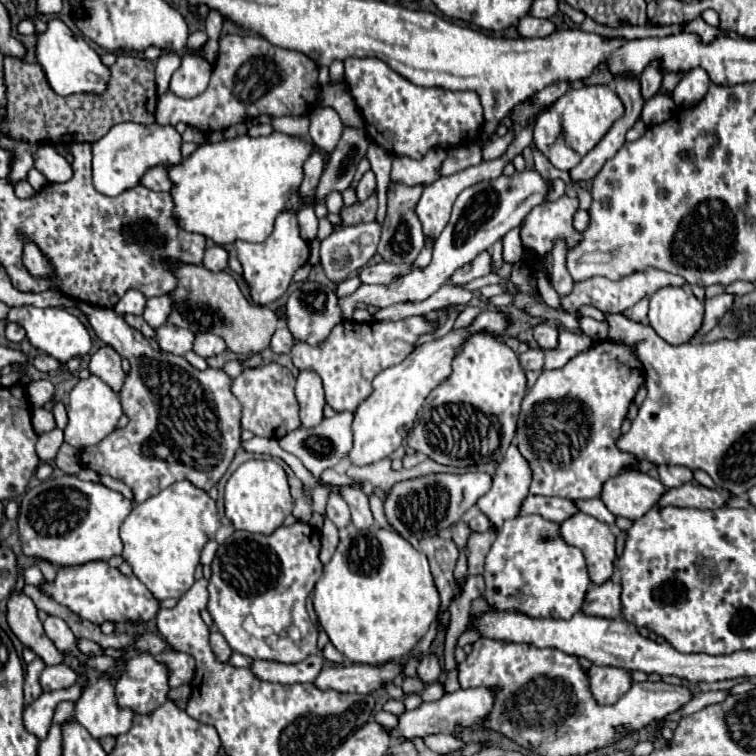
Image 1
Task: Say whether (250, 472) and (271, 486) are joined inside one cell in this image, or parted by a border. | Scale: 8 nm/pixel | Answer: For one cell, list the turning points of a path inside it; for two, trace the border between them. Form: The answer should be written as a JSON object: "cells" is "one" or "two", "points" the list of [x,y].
{"cells":"one","points":[[264,485]]}

